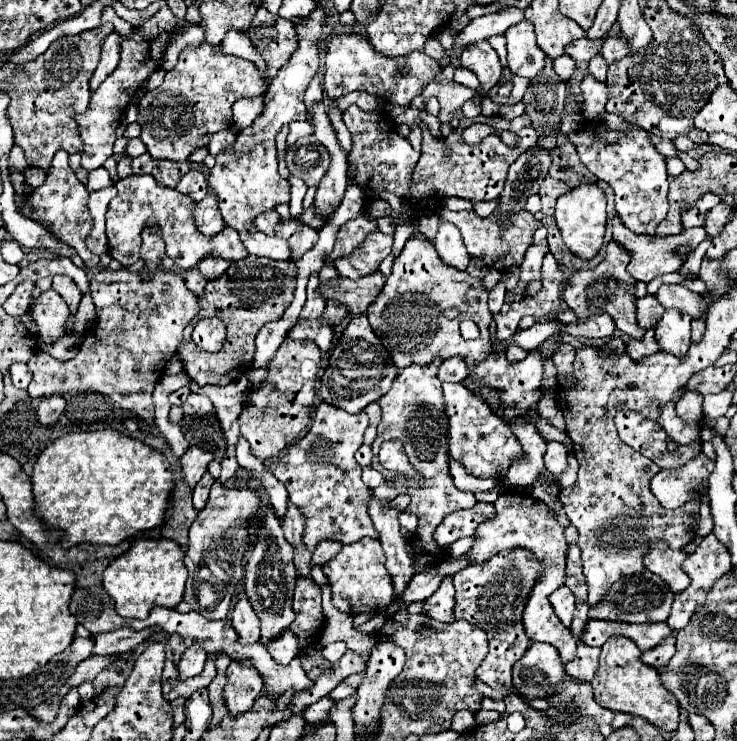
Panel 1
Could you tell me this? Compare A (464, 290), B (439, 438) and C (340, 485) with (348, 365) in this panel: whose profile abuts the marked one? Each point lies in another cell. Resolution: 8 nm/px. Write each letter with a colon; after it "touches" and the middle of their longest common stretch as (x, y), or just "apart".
A: touches (381, 342)
B: touches (389, 388)
C: touches (340, 407)

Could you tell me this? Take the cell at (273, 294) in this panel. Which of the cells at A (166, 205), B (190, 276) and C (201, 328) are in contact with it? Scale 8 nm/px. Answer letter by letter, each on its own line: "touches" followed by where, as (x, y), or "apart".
A: touches (240, 259)
B: touches (204, 290)
C: touches (208, 317)

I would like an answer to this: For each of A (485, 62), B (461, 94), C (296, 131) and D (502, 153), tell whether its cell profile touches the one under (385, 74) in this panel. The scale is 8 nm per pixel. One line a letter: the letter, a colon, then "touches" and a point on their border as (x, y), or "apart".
A: apart
B: touches (422, 91)
C: apart
D: touches (395, 104)

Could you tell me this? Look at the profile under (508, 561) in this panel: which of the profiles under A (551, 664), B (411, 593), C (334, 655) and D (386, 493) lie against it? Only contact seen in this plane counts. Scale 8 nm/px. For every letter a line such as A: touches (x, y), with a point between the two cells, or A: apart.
A: touches (516, 662)
B: touches (459, 570)
C: apart
D: apart

